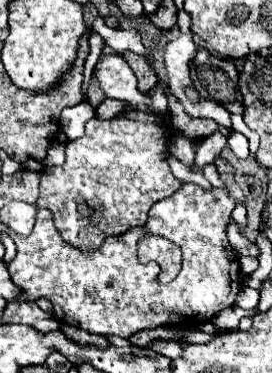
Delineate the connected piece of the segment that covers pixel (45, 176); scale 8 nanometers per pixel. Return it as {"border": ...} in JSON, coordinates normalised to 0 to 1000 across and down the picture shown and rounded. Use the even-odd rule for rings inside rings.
{"border":[[[460,298],[408,324],[335,319],[313,335],[313,362],[246,383],[246,432],[210,448],[165,448],[151,458],[151,528],[143,555],[165,555],[195,571],[202,609],[217,614],[232,646],[305,678],[357,673],[393,635],[445,630],[482,609],[533,603],[540,566],[585,534],[636,523],[665,485],[636,475],[599,410],[614,405],[607,346],[592,340],[592,319],[563,303],[518,298]]]}

